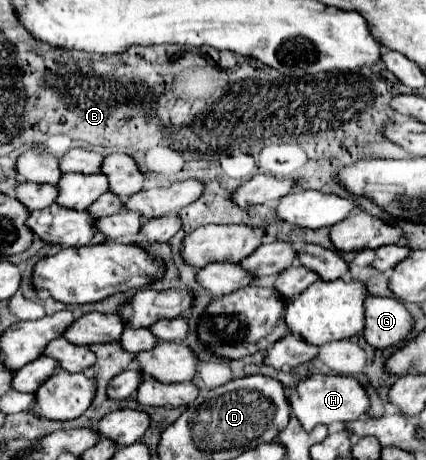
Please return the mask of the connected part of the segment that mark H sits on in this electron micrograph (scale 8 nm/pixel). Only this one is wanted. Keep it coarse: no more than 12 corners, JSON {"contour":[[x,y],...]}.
{"contour":[[311,375],[289,395],[305,431],[367,413],[365,387],[347,375]]}

